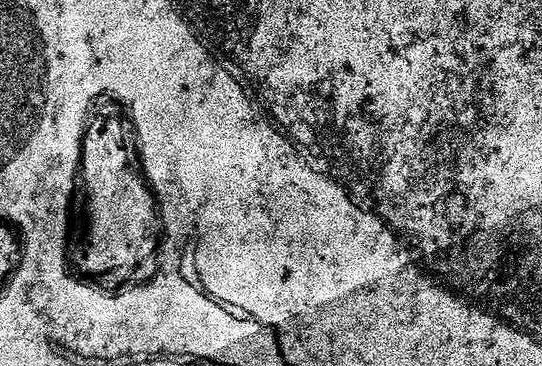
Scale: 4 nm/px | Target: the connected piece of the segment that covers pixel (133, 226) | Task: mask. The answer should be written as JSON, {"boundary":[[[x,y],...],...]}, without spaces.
{"boundary":[[[108,104],[112,105],[104,105],[91,114],[84,134],[84,152],[78,181],[82,186],[82,193],[84,189],[84,209],[88,212],[88,234],[84,237],[84,246],[77,253],[75,250],[74,265],[79,271],[108,269],[112,277],[116,277],[116,269],[120,269],[120,273],[128,269],[128,273],[140,273],[140,277],[132,277],[132,283],[146,283],[155,277],[158,268],[158,254],[162,244],[160,215],[156,198],[153,197],[142,172],[138,145],[130,132],[129,122],[119,104]]]}

